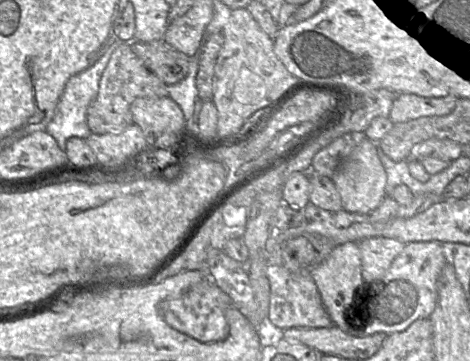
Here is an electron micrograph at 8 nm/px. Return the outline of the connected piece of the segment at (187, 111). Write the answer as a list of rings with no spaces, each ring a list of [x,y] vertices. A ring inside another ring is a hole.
[[[200,50],[190,57],[189,72],[186,77],[179,83],[168,85],[168,96],[181,108],[186,122],[191,119],[198,98],[196,75],[199,68],[199,54]]]

